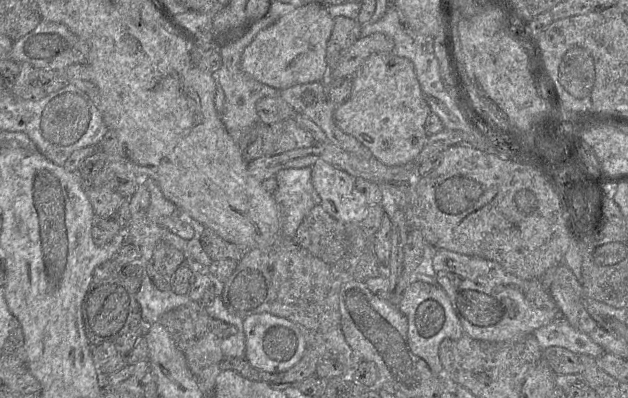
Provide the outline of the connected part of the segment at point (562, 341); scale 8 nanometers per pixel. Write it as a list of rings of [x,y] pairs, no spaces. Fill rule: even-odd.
[[[561,315],[533,332],[540,348],[562,347],[576,355],[598,358],[605,353],[588,335],[578,331]]]

